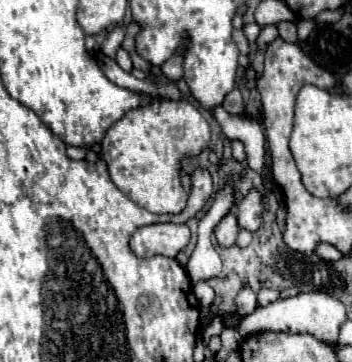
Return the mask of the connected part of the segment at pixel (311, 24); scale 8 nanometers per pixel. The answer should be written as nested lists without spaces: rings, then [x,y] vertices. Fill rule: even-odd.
[[[298,19],[296,22],[297,33],[300,41],[305,41],[316,26],[314,19]]]

